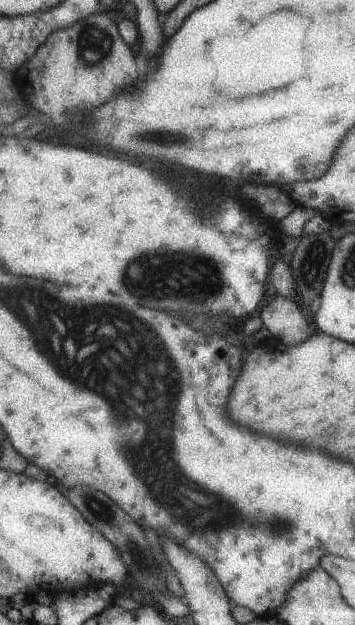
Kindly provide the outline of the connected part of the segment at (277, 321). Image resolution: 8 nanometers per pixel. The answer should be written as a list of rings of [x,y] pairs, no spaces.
[[[279,295],[261,313],[264,325],[289,345],[306,342],[313,335],[309,321],[297,304],[295,298]]]

